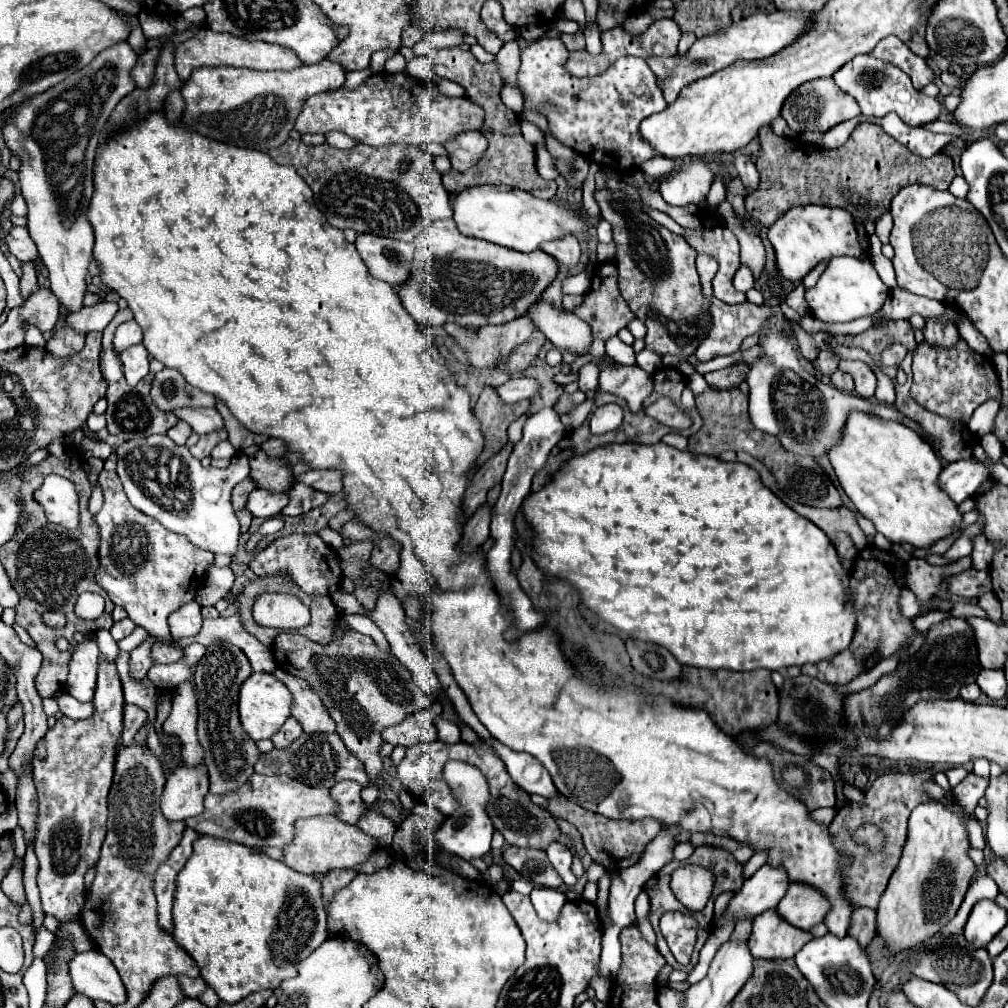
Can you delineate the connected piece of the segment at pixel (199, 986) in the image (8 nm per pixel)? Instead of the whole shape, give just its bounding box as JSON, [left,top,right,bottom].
[177,977,207,997]

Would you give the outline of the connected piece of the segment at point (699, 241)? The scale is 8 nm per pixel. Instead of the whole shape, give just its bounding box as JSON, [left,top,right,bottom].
[685,215,747,303]

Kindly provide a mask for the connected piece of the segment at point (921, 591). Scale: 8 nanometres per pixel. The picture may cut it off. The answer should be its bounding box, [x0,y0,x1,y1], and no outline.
[907,557,971,609]

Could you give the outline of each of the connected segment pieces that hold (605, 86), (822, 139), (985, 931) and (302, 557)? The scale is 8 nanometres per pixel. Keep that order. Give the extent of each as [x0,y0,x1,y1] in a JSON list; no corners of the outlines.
[[519,37,667,175],[801,115,863,149],[963,899,1007,947],[249,533,343,595]]

